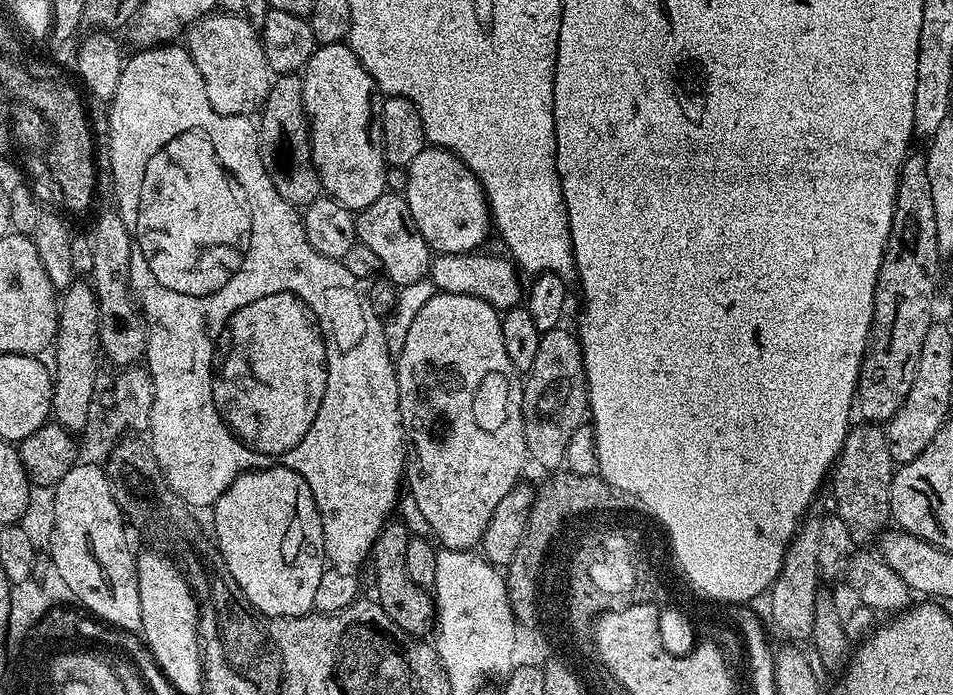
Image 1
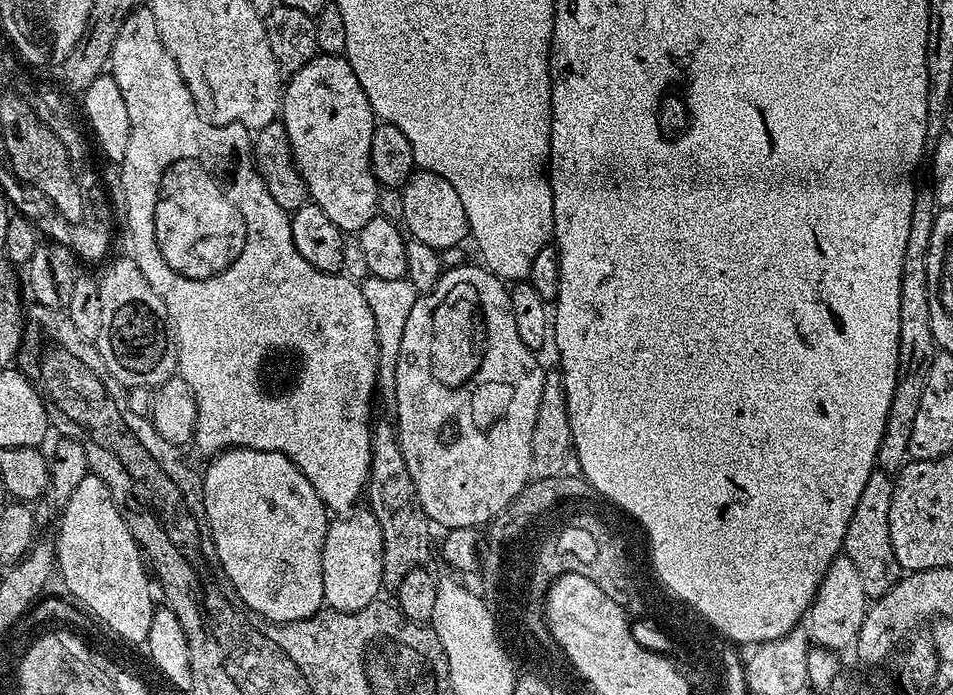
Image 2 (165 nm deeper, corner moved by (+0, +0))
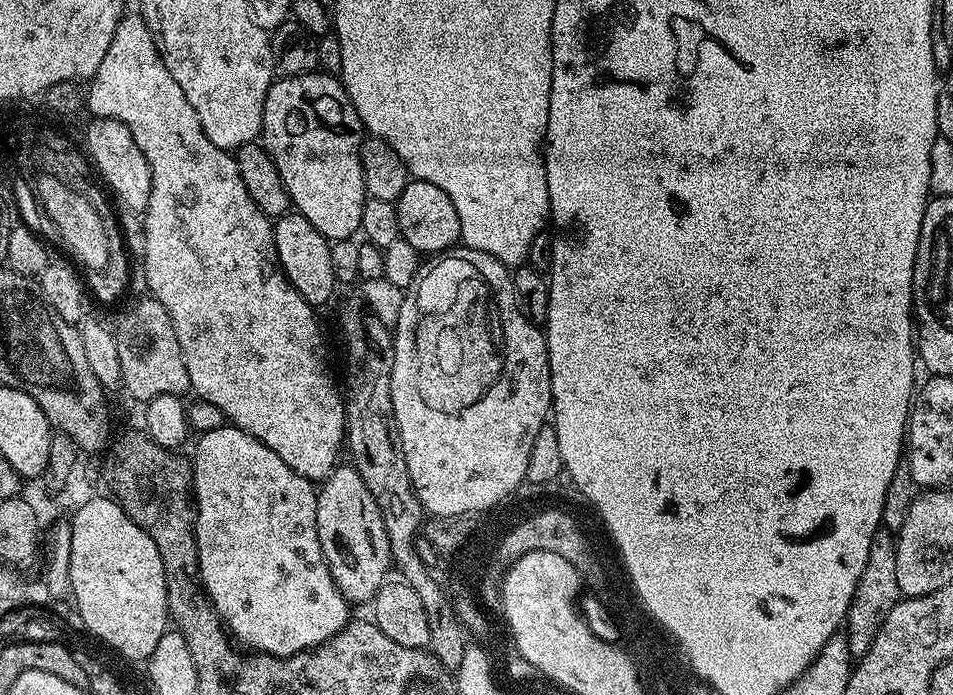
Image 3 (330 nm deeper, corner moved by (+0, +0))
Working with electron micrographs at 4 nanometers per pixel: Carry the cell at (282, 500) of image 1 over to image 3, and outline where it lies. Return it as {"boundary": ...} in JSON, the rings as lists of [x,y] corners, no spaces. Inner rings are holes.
{"boundary":[[[225,426],[218,430],[202,432],[199,433],[197,440],[200,441],[196,444],[196,453],[190,456],[192,492],[194,493],[194,527],[196,530],[196,568],[202,591],[212,601],[212,606],[220,615],[225,629],[231,633],[237,645],[243,646],[253,653],[266,656],[293,656],[299,652],[306,652],[309,648],[317,648],[319,644],[324,644],[350,622],[350,615],[348,616],[350,602],[338,590],[326,564],[326,558],[322,554],[322,546],[318,542],[317,489],[314,487],[313,481],[290,470],[290,466],[286,466],[286,462],[282,462],[282,458],[278,458],[278,454],[274,450],[270,450],[262,442],[258,442],[258,438],[246,434],[240,428]]]}

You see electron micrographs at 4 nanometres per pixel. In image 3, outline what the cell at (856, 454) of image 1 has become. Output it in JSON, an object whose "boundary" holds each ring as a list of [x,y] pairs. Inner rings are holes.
{"boundary":[[[881,530],[877,532],[870,546],[870,558],[866,558],[866,570],[862,570],[862,578],[856,587],[852,604],[848,608],[846,639],[853,658],[862,658],[870,650],[882,622],[886,622],[886,614],[894,610],[894,606],[900,599],[902,597],[898,586],[896,541],[887,531]]]}

